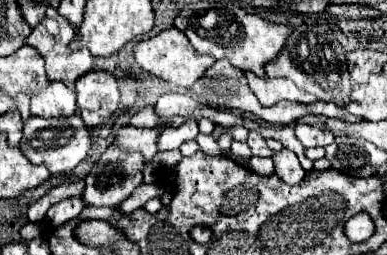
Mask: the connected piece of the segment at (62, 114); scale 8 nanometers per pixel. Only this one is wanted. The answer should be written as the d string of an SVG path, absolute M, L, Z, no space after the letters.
M51 82L51 86L31 98L31 114L39 118L67 118L75 112L75 92L69 90L63 82Z

